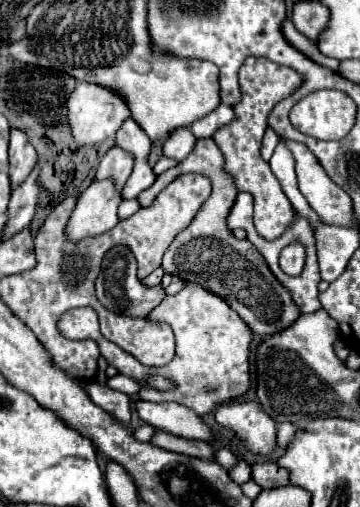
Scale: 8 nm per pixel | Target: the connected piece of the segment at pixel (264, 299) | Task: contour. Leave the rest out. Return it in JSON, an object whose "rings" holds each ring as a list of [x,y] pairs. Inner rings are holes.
{"rings":[[[207,138],[197,140],[195,150],[183,162],[179,162],[173,170],[167,170],[165,174],[157,176],[155,184],[139,194],[139,204],[141,207],[151,206],[157,194],[167,184],[171,184],[171,180],[177,178],[179,174],[199,172],[211,180],[213,186],[211,196],[207,198],[205,206],[199,210],[193,224],[187,230],[183,230],[169,246],[169,250],[163,256],[163,268],[165,272],[177,274],[187,282],[197,282],[207,290],[225,298],[231,304],[231,308],[251,326],[255,334],[267,338],[271,334],[289,328],[301,316],[301,312],[299,306],[293,302],[291,292],[277,278],[273,278],[273,272],[269,270],[259,250],[249,240],[237,240],[229,230],[227,216],[235,204],[239,190],[233,182],[233,176],[223,170],[223,164],[225,158],[213,140]]]}

